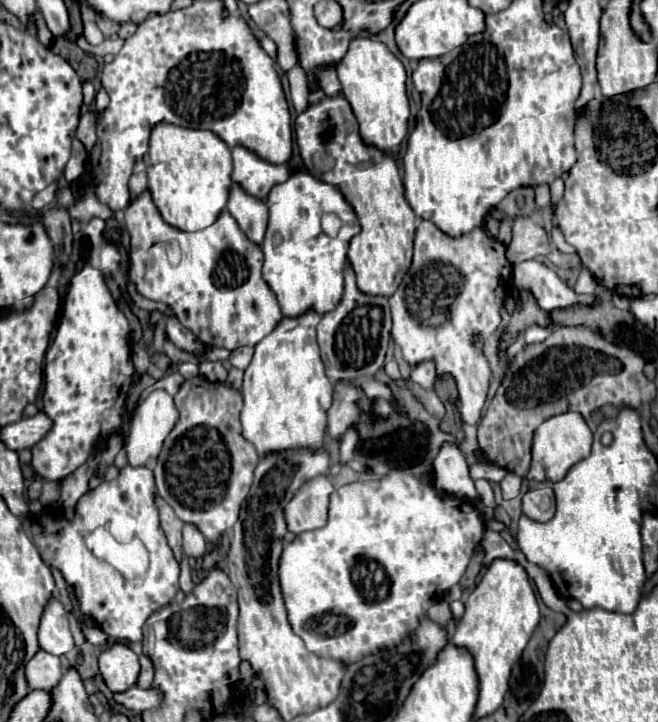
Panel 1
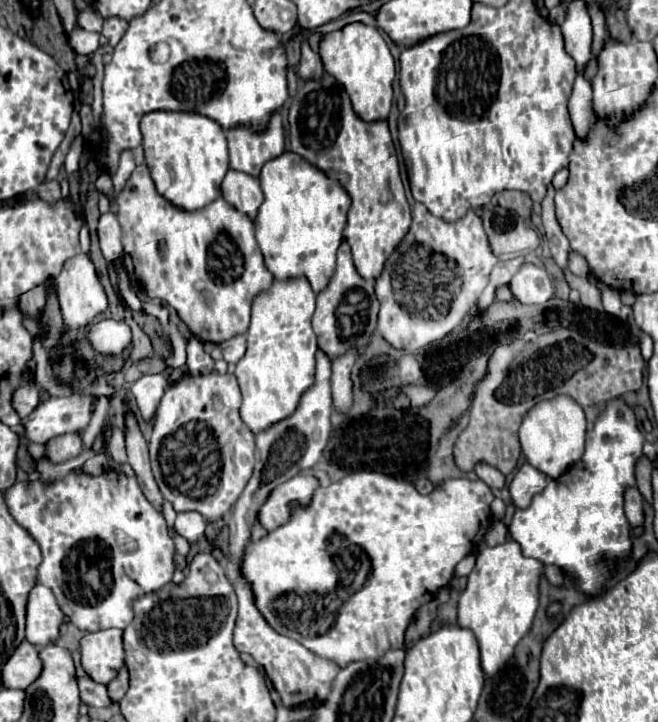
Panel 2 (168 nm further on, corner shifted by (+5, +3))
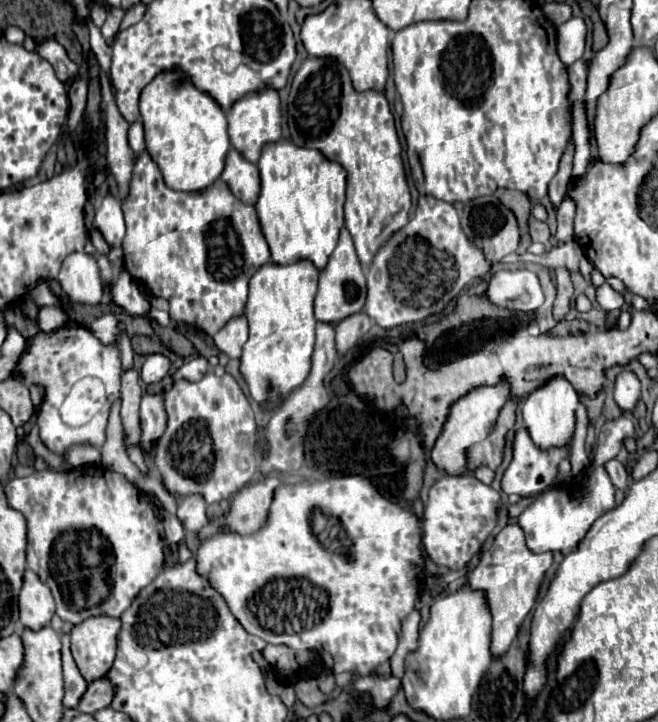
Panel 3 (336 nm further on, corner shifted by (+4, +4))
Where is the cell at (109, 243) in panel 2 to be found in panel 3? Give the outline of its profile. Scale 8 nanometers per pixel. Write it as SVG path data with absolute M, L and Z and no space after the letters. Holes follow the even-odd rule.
M106 195L100 201L100 207L96 211L96 227L104 235L104 239L110 247L120 247L122 245L126 225L124 225L120 201L114 199L112 195Z

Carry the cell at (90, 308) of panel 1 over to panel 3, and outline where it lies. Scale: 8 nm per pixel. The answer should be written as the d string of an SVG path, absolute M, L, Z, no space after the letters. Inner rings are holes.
M70 253L60 269L58 283L72 303L98 305L102 301L102 281L96 259L88 253Z

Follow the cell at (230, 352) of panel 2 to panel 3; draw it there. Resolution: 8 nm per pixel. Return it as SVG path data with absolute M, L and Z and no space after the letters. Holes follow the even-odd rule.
M244 317L232 319L226 327L222 327L214 335L214 345L224 351L230 359L238 359L242 355L242 347L248 341L248 323Z

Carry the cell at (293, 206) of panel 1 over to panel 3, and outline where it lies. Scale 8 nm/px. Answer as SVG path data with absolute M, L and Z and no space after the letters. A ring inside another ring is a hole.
M292 141L266 143L258 161L262 191L256 213L264 239L276 265L292 265L300 259L314 263L322 271L336 249L340 229L344 227L346 171L340 163L328 161L316 149L296 147Z

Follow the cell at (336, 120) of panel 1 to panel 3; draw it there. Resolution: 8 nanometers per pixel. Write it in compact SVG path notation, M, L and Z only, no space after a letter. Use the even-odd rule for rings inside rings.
M308 57L298 73L294 75L290 97L288 97L288 127L292 141L298 147L308 147L320 151L326 159L340 163L348 173L346 189L346 229L354 239L358 259L368 267L378 253L378 249L408 223L410 211L410 191L402 165L402 149L398 143L394 117L390 113L388 101L378 91L356 93L350 83L346 67L332 57Z

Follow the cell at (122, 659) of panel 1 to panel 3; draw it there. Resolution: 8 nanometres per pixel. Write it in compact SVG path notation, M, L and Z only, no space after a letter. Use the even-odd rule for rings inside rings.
M92 617L72 629L72 655L88 683L110 671L116 659L118 631L120 619L114 617Z

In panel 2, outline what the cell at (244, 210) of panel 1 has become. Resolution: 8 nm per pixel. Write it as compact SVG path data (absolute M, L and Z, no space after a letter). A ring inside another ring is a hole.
M229 170L225 174L221 184L221 194L231 206L235 206L241 212L247 212L249 218L255 218L259 204L263 204L263 192L259 180L239 170Z

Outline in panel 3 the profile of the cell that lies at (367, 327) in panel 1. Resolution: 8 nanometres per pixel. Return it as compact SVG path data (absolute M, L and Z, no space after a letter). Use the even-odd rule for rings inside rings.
M346 229L340 231L340 241L334 253L330 255L330 261L324 271L320 271L320 283L318 293L314 299L314 317L316 321L340 325L346 317L362 313L364 311L364 299L366 299L366 275L362 271L362 265L356 257L356 249L352 243L352 237Z

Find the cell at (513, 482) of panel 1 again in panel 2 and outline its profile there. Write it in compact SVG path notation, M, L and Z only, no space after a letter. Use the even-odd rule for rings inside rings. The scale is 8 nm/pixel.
M477 464L475 466L475 474L477 474L477 478L479 480L483 480L489 488L503 488L505 486L505 476L497 470L497 468L493 468L493 466L489 466L489 464Z

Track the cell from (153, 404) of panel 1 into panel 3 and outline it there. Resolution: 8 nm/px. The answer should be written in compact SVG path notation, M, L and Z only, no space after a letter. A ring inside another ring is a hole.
M148 355L140 371L140 379L146 385L158 383L168 375L168 369L170 369L170 361L164 355Z

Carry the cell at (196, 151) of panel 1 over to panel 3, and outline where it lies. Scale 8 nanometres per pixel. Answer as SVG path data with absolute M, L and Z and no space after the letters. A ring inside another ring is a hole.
M162 73L144 87L140 115L146 133L146 151L160 167L168 187L174 191L202 191L222 175L230 141L226 115L210 95L190 83L180 83L178 73Z

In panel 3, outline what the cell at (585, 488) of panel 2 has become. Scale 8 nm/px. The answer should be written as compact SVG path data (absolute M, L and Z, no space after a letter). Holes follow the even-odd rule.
M604 465L588 469L578 483L568 483L564 487L554 487L538 495L518 517L518 525L526 535L526 545L534 553L544 551L560 551L568 555L568 551L576 551L580 539L588 533L592 523L604 515L604 511L612 511L616 507L614 485Z

